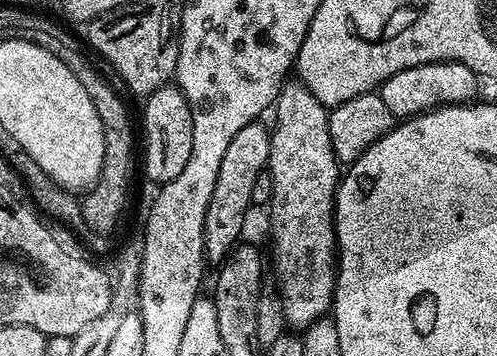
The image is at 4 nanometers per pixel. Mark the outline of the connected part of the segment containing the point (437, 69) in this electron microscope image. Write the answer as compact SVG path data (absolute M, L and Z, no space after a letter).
M429 62L416 68L404 68L404 72L388 76L388 80L382 82L376 93L384 100L394 119L405 120L415 118L417 114L425 114L428 110L437 110L440 106L469 103L477 95L474 93L478 90L478 82L479 75L473 74L464 64Z

